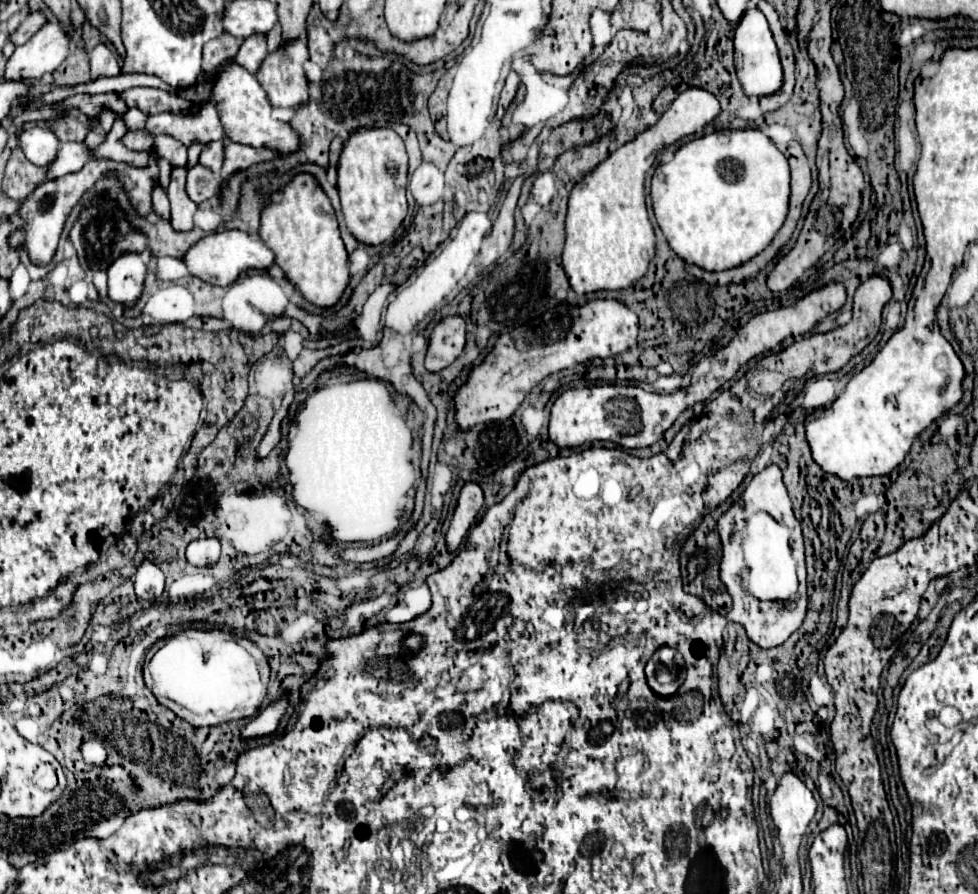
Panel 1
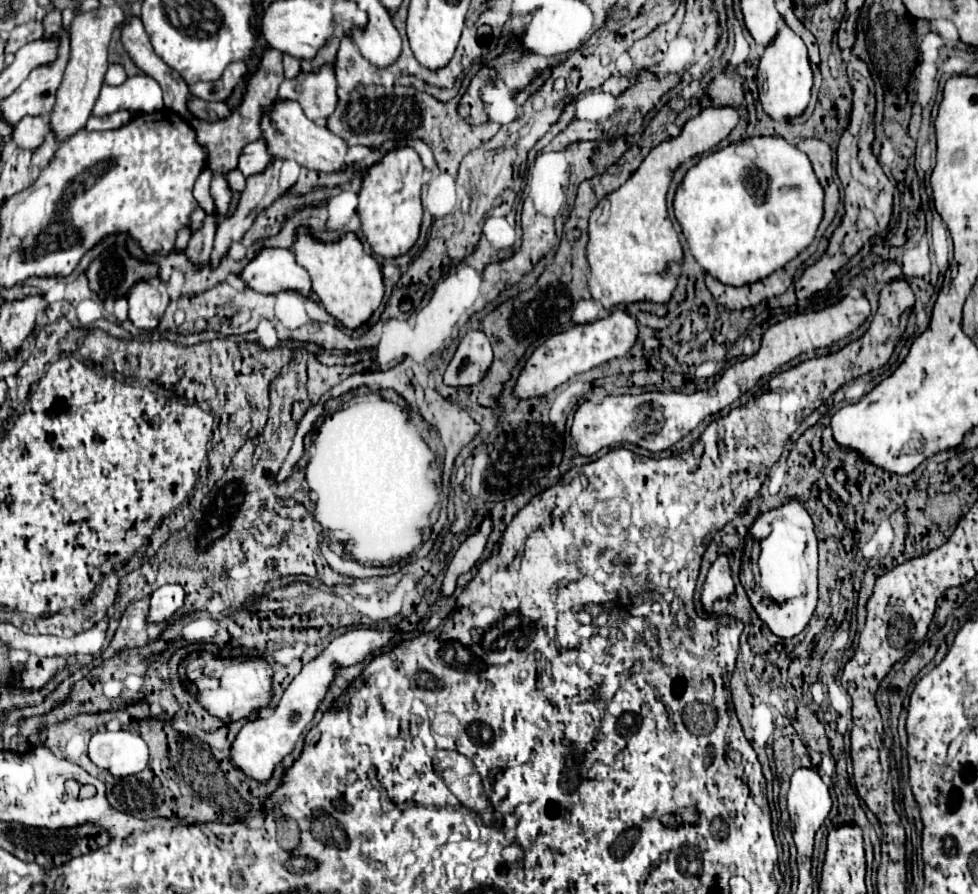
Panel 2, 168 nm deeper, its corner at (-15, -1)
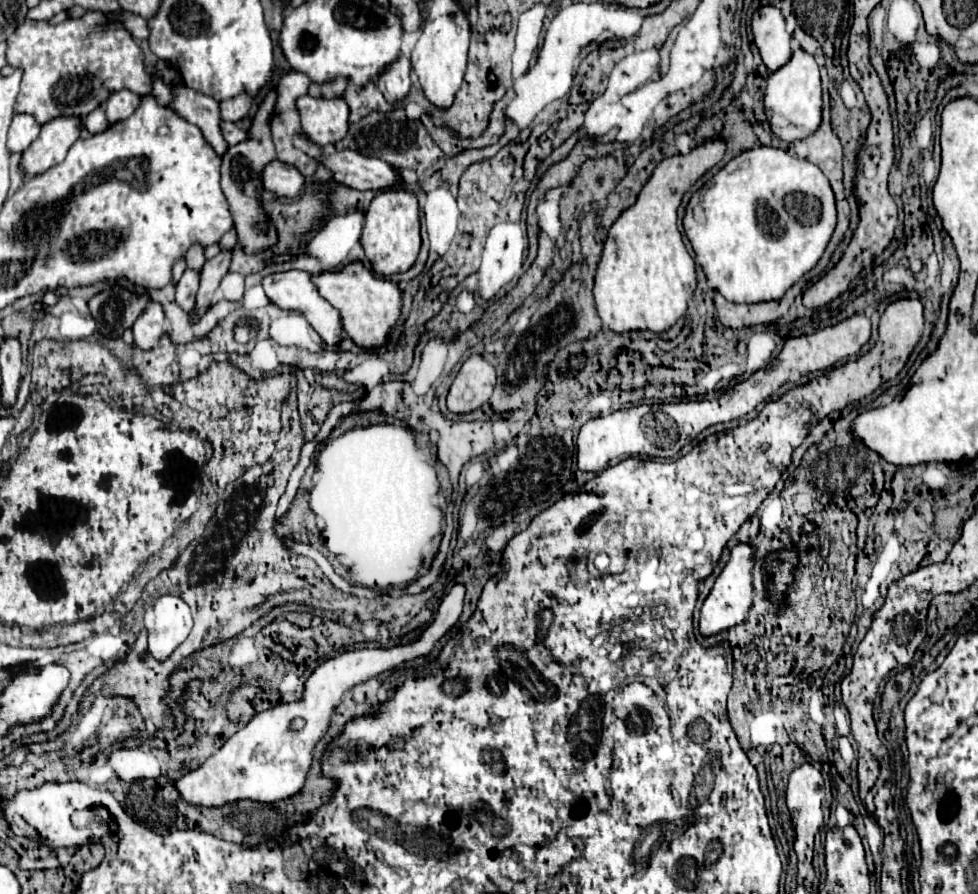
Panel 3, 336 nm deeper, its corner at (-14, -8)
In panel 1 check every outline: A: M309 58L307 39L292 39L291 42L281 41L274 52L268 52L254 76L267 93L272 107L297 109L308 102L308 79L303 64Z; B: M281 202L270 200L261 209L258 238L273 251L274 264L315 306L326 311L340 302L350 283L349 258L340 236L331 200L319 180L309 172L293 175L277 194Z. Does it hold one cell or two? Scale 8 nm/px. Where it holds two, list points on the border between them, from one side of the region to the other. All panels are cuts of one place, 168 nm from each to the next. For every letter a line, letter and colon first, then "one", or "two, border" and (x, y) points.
A: one
B: one

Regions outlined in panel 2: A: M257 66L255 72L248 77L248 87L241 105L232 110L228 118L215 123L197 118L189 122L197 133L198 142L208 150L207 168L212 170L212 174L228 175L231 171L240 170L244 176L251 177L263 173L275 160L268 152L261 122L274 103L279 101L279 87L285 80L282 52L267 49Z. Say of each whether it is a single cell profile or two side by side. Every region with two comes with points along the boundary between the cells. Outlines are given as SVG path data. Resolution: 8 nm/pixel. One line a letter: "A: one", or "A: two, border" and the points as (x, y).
A: two, border (263, 138), (253, 140), (243, 147), (238, 158), (237, 169)

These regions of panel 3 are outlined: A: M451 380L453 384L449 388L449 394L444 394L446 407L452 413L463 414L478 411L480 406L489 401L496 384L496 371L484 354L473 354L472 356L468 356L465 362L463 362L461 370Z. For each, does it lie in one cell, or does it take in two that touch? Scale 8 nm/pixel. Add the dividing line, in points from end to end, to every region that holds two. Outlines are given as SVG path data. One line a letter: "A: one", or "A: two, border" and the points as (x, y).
A: one

